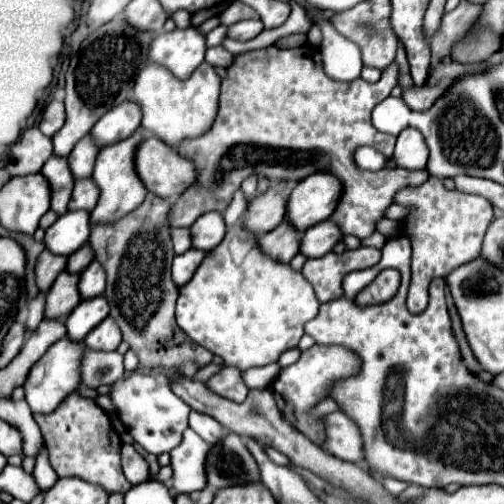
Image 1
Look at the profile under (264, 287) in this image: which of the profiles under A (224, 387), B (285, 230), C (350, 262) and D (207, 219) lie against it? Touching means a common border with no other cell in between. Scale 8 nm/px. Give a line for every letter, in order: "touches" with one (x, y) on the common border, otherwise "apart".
A: touches (234, 366)
B: touches (269, 255)
C: touches (311, 285)
D: touches (220, 241)

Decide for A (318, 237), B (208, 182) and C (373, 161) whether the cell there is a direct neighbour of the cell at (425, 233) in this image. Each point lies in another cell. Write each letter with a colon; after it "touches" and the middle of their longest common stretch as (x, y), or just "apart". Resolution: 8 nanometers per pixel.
A: apart
B: touches (410, 187)
C: apart

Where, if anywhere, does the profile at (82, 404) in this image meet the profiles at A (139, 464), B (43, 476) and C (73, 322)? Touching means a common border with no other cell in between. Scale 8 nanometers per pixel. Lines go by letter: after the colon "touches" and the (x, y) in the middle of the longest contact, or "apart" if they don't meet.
A: touches (121, 466)
B: touches (49, 461)
C: apart

